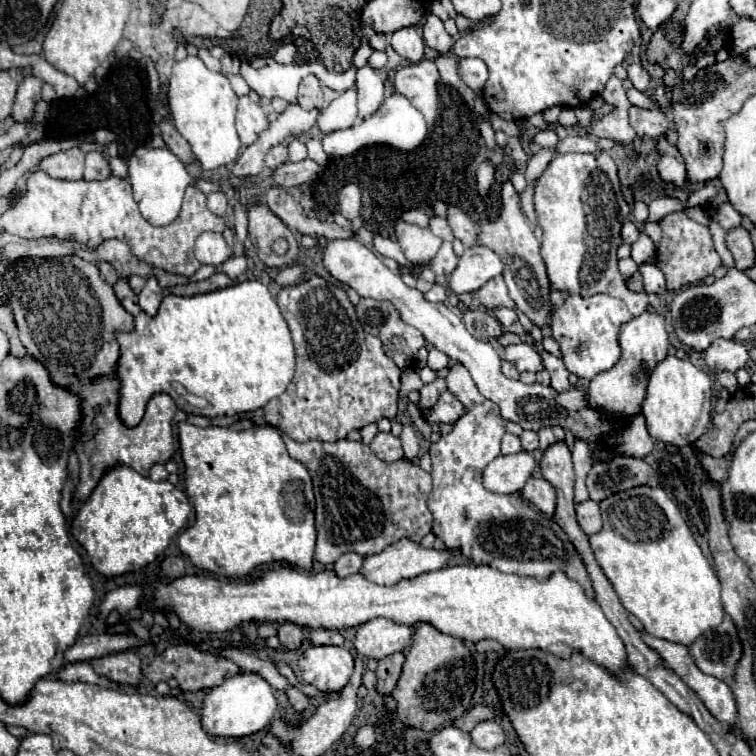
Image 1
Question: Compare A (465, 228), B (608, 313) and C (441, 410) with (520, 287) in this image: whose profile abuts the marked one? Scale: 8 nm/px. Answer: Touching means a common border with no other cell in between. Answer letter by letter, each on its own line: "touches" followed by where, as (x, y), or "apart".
A: touches (477, 233)
B: touches (550, 319)
C: apart

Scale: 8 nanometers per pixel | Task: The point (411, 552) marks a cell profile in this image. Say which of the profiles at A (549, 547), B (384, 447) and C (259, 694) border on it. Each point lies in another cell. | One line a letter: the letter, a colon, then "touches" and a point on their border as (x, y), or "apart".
A: touches (454, 549)
B: apart
C: apart

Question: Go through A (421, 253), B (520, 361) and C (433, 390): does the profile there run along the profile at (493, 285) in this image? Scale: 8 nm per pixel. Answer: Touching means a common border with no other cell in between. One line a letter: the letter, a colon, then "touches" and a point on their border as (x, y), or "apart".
A: apart
B: apart
C: apart

